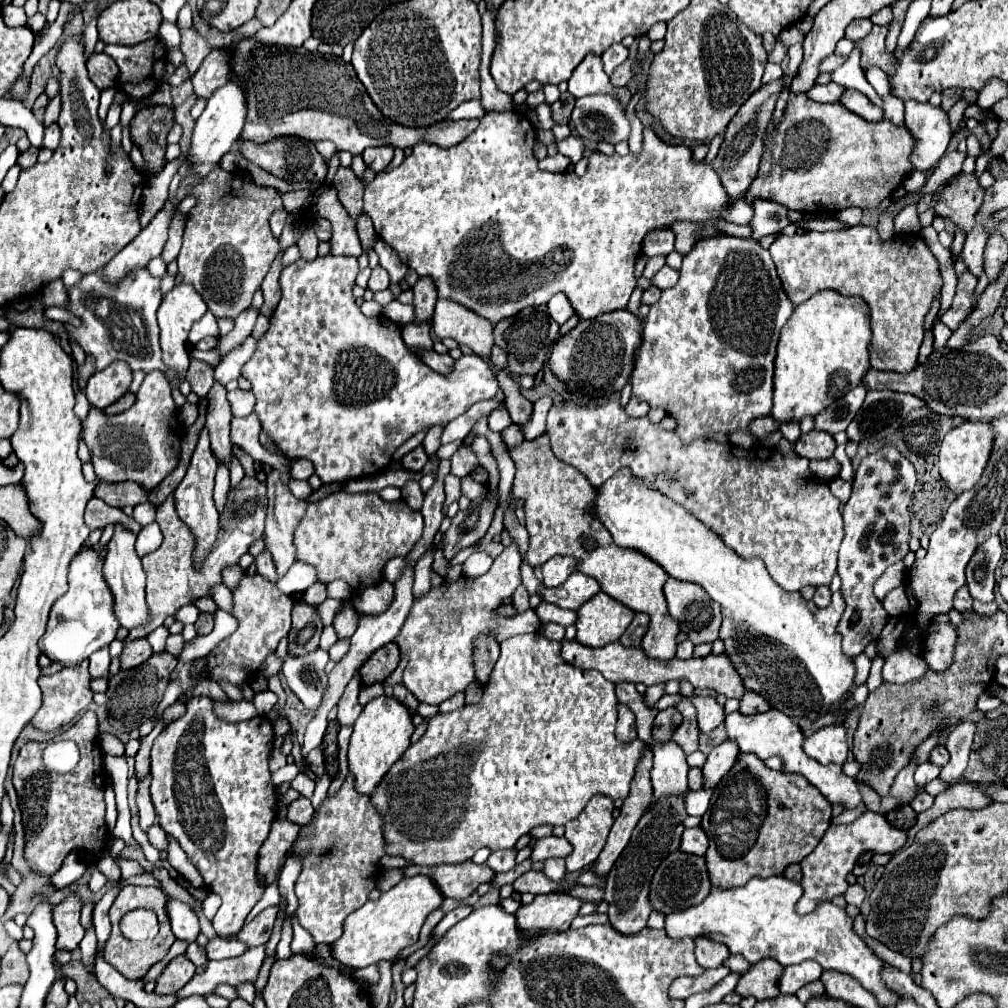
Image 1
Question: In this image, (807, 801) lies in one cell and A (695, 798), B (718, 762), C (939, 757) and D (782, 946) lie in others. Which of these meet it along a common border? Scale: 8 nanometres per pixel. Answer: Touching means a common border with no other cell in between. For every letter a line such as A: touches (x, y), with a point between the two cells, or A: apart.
A: touches (708, 805)
B: touches (727, 771)
C: apart
D: touches (746, 882)

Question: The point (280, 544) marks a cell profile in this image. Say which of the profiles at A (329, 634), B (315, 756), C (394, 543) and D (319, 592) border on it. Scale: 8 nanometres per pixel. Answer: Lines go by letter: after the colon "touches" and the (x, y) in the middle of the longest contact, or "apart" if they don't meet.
A: apart
B: apart
C: touches (294, 530)
D: apart

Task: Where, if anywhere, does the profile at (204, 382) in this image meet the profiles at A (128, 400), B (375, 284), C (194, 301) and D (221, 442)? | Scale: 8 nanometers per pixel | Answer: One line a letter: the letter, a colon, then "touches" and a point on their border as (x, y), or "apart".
A: apart
B: apart
C: touches (187, 370)
D: touches (209, 389)

